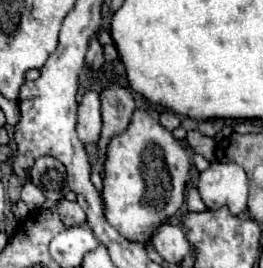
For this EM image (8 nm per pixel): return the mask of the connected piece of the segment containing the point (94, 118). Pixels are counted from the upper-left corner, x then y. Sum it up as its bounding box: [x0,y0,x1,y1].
[76,90,102,144]

